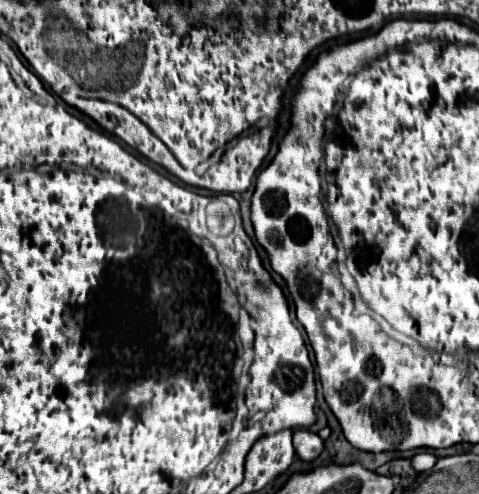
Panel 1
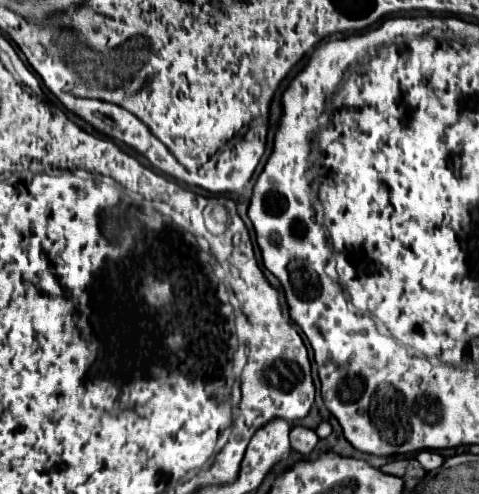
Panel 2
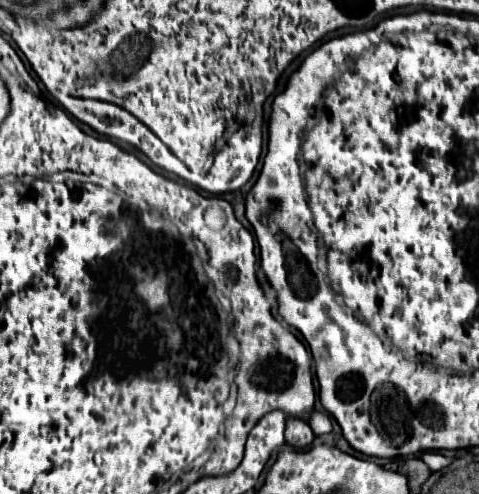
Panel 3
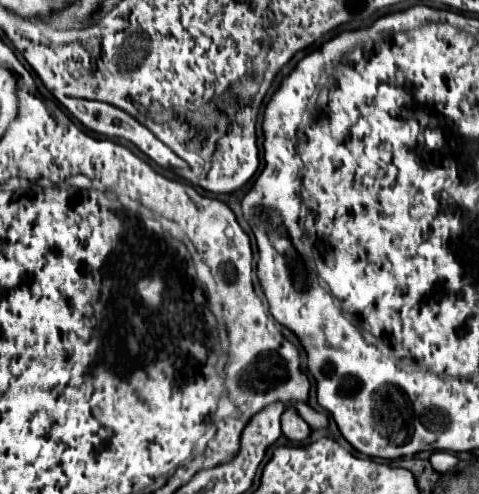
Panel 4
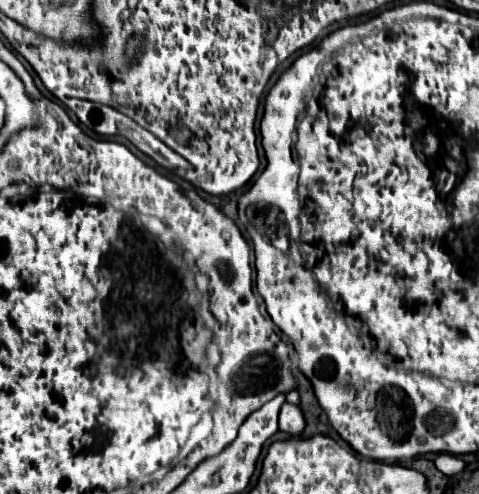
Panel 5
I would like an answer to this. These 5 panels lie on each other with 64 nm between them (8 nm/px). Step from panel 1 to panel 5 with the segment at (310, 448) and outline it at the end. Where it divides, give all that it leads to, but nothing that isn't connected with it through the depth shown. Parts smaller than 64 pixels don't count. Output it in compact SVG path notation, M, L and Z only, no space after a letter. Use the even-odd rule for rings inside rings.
M284 402L280 408L280 416L278 416L278 426L282 432L290 434L290 436L298 436L304 430L304 416L302 410L290 402Z

